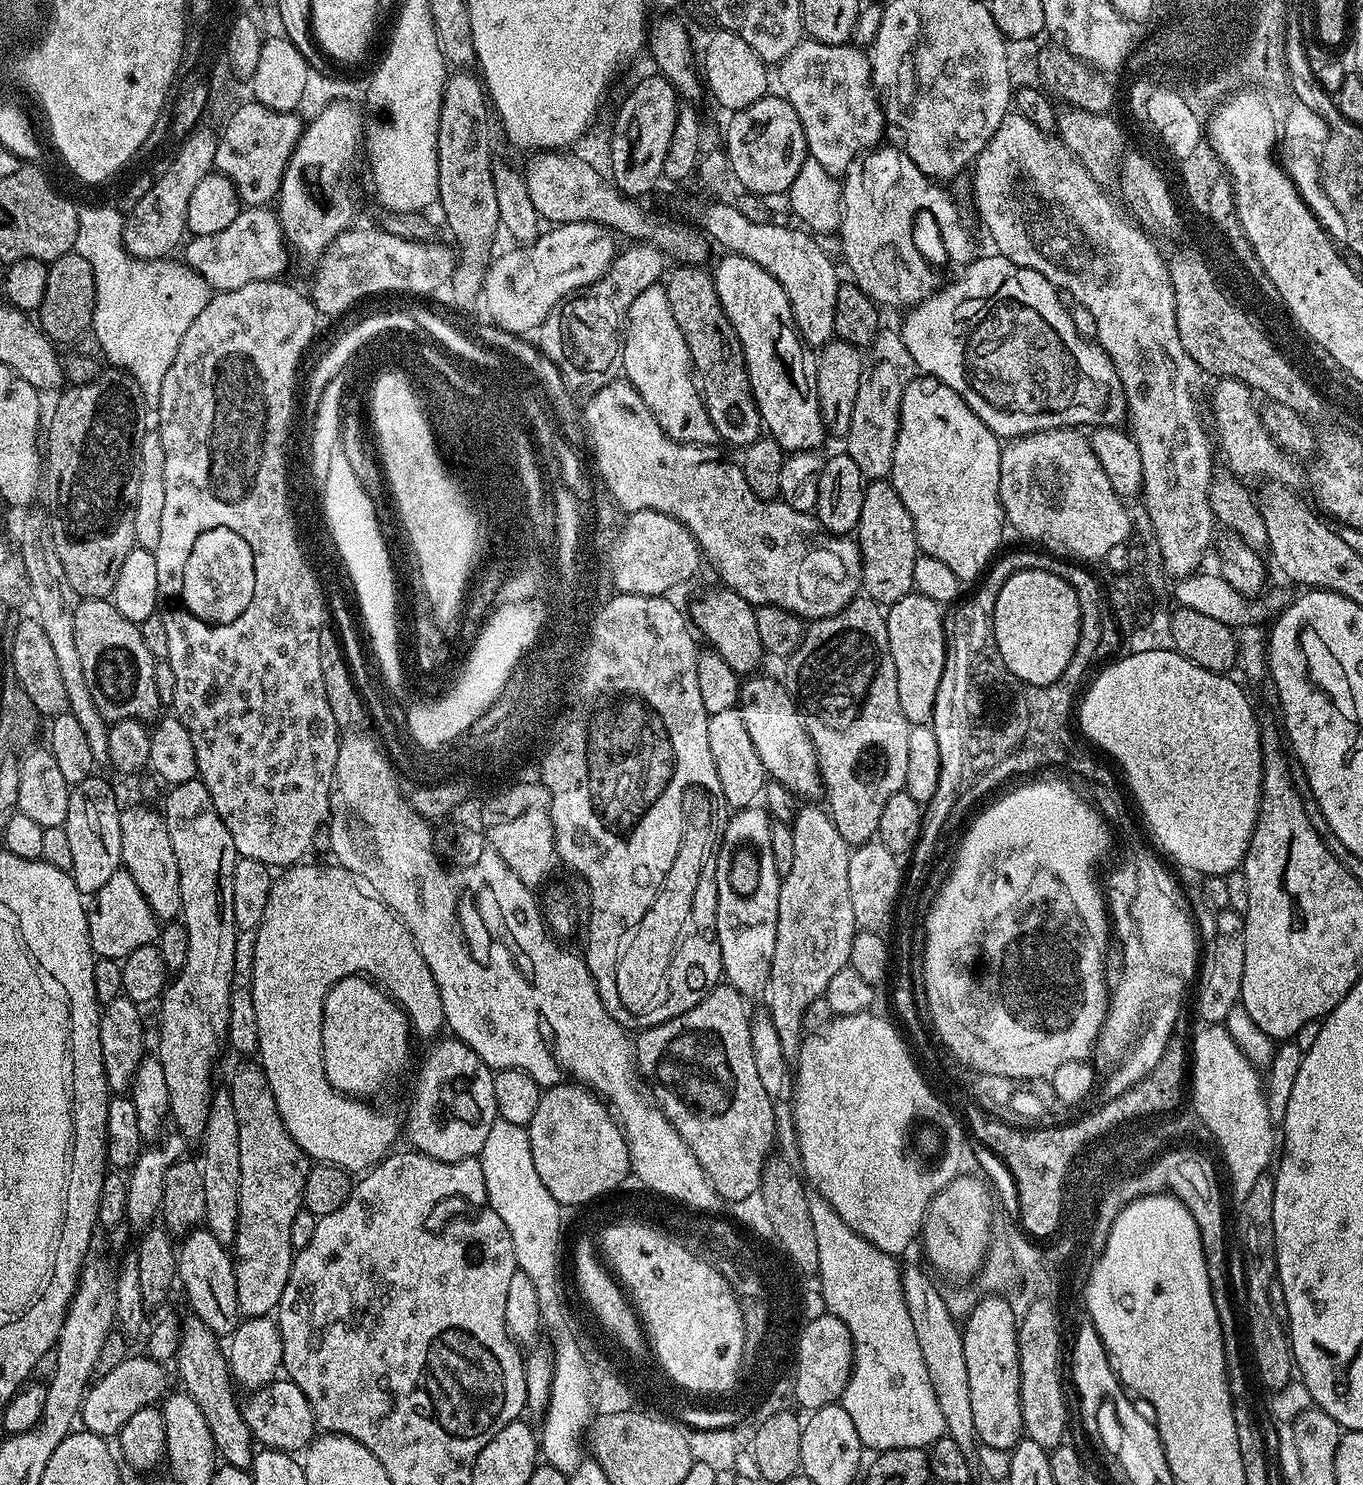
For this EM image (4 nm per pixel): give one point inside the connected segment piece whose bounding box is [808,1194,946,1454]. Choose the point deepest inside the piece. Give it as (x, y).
(889, 1397)

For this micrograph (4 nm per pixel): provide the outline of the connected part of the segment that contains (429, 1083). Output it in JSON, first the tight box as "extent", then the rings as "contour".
{"extent":[402,1039,498,1162],"contour":[[[437,1039],[431,1045],[433,1048],[425,1054],[424,1061],[420,1064],[420,1073],[416,1076],[416,1089],[412,1092],[412,1105],[408,1108],[408,1121],[403,1121],[402,1128],[406,1136],[408,1132],[408,1140],[412,1143],[409,1145],[415,1151],[426,1154],[438,1162],[471,1160],[479,1157],[482,1146],[486,1146],[486,1138],[490,1135],[490,1126],[494,1126],[498,1119],[494,1098],[494,1072],[461,1040],[444,1039]]]}

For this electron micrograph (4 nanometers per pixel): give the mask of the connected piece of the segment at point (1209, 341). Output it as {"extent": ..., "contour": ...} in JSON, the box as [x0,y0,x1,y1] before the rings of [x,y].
{"extent":[1168,251,1304,412],"contour":[[[1185,251],[1179,255],[1176,264],[1175,260],[1169,263],[1168,272],[1172,275],[1174,286],[1178,334],[1182,346],[1186,346],[1186,354],[1194,358],[1201,373],[1240,380],[1257,393],[1265,392],[1269,401],[1290,406],[1290,410],[1297,412],[1300,408],[1298,398],[1300,402],[1304,398],[1301,375],[1293,370],[1292,365],[1285,363],[1285,359],[1281,359],[1272,339],[1241,305],[1233,303],[1225,293],[1218,294],[1214,276],[1208,275],[1206,262],[1200,256]]]}

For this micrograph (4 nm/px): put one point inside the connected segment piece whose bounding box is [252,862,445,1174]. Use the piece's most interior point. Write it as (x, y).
(318, 927)

